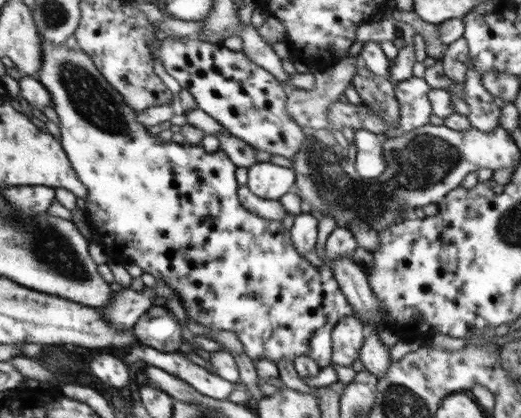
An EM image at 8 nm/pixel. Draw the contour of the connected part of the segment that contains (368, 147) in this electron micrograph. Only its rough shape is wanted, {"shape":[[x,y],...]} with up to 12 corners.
{"shape":[[354,132],[350,149],[361,180],[385,172],[383,138]]}

